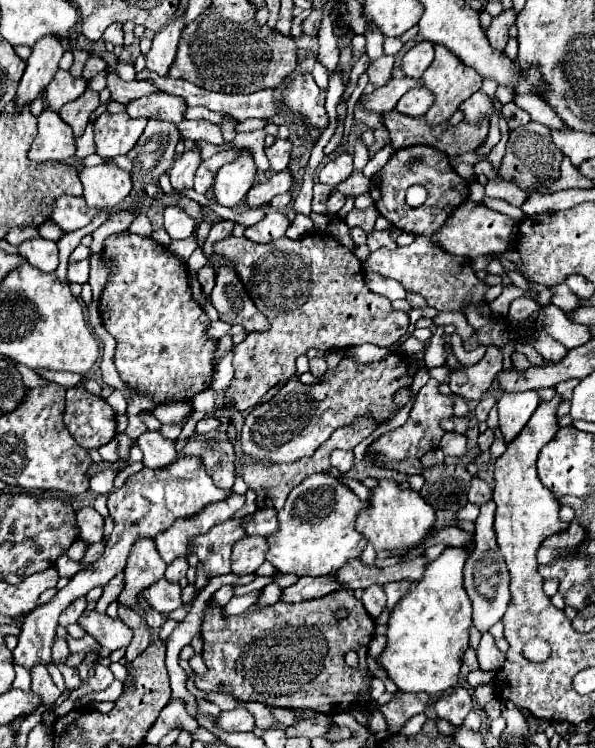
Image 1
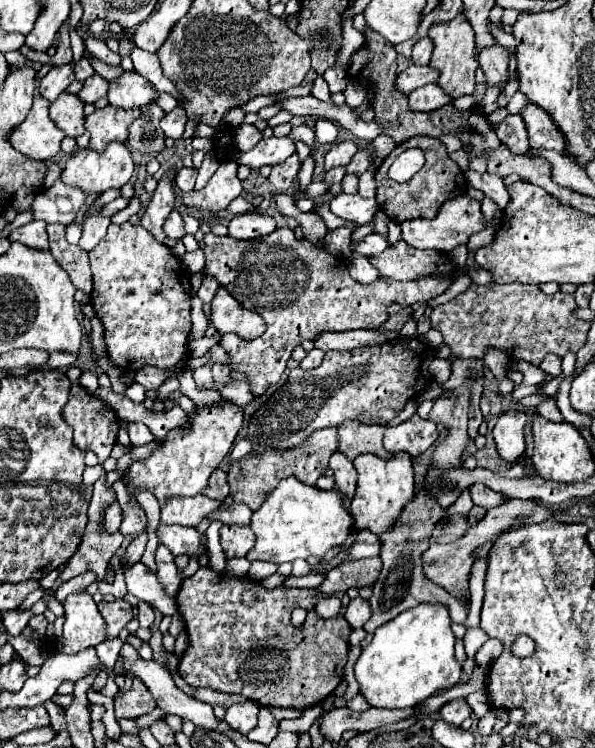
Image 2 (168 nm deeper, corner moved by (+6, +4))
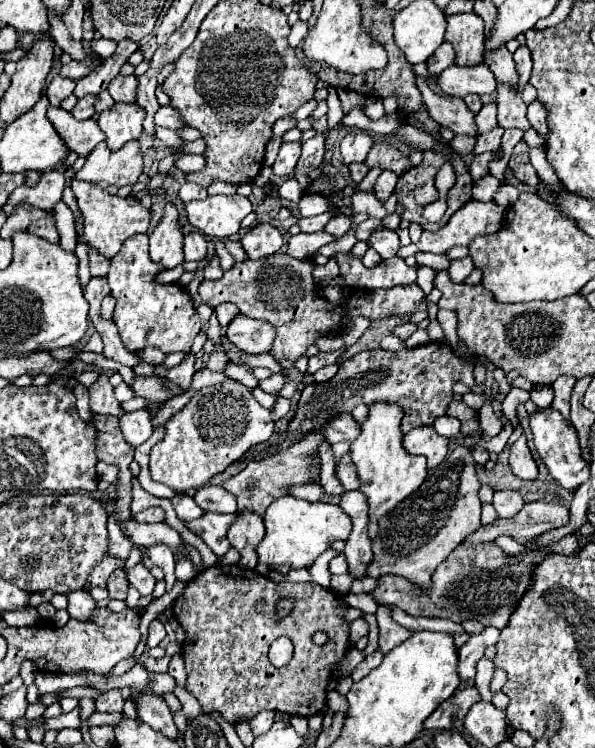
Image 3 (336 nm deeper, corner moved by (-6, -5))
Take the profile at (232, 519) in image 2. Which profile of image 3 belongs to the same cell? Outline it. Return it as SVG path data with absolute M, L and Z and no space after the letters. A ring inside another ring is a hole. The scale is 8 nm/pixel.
M204 512L200 518L196 518L196 522L184 522L184 526L188 530L192 530L196 536L200 536L210 546L210 550L218 558L222 558L230 548L230 542L226 538L226 530L234 518L236 518L236 514Z

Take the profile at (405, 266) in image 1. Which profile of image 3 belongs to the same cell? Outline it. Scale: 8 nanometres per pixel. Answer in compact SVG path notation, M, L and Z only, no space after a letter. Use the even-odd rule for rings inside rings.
M336 252L334 260L340 266L340 274L344 280L356 290L372 290L372 288L392 288L416 282L416 268L406 266L404 258L394 256L390 260L382 260L376 268L364 268L362 260L352 252Z

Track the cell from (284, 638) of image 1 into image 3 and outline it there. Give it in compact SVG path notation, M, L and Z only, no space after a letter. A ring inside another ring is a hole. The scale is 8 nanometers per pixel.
M216 564L212 568L202 570L196 578L192 578L184 592L172 604L174 618L186 632L186 640L182 644L182 656L186 666L186 690L192 692L204 712L218 712L224 716L226 722L236 726L242 720L252 720L262 710L274 710L284 714L300 714L300 716L314 716L326 704L326 686L328 678L332 676L332 666L348 652L348 632L350 628L342 622L346 606L342 604L340 596L332 590L324 590L318 584L276 584L266 576L260 576L256 570L240 568L240 566L226 566ZM284 596L296 600L294 612L284 620L276 618L276 602ZM264 602L268 608L264 612L256 612L256 604ZM316 632L324 632L328 642L318 646L312 642ZM290 636L294 642L294 656L292 660L276 668L268 660L268 648L274 638Z

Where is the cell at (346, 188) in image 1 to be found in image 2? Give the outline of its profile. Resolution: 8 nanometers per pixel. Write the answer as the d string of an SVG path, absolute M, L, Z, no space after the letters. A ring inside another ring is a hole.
M360 149L354 157L352 157L352 161L350 161L350 165L346 167L346 173L354 173L354 175L362 175L366 169L368 169L368 165L370 165L370 159L372 159L372 155L368 153L368 151L364 151L364 149Z

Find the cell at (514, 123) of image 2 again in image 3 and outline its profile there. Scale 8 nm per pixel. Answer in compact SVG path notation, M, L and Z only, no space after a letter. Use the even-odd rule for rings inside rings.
M524 140L518 142L518 144L514 146L512 158L510 158L510 162L508 162L508 168L510 168L510 172L514 174L514 178L518 178L520 182L536 188L540 180L538 180L538 174L536 174L536 170L532 168L532 164L530 164L530 160L528 160L528 150L530 150L530 148L528 148L528 144L526 144Z

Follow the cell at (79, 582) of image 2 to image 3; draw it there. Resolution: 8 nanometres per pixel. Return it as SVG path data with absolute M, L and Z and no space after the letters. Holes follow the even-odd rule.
M106 554L106 558L92 570L92 574L90 574L90 578L88 578L88 584L86 584L86 590L90 590L92 586L102 586L102 588L104 588L108 576L110 576L116 568L124 568L124 564L126 564L126 560L120 562L120 558L112 558L110 554Z

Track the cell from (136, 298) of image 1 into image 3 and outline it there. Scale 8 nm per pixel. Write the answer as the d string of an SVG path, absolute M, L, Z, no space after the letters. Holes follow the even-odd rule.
M136 234L134 238L128 238L120 252L110 260L108 284L112 296L118 300L112 320L130 352L138 352L148 346L160 348L166 354L190 352L192 340L200 332L200 318L186 290L176 284L154 282L160 270L160 264L152 262L148 256L148 234Z

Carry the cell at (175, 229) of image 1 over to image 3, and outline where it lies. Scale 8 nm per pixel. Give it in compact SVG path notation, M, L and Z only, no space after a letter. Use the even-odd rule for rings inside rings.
M190 232L184 236L184 254L186 260L204 260L206 258L206 238L198 232Z

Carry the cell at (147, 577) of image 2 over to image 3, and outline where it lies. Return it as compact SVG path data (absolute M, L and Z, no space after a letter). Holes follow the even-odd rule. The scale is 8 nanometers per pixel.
M138 562L134 568L128 568L126 576L128 576L128 582L140 592L140 596L148 596L148 594L154 592L156 580L142 562Z

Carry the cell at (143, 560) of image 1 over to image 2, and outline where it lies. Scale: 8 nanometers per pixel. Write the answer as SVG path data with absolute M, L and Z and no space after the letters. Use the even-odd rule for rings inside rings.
M122 479L114 481L112 487L114 487L116 497L118 497L120 505L122 505L122 527L120 527L120 533L122 533L124 537L136 539L136 537L142 535L144 529L146 529L144 509L128 497L128 491L126 491L126 485L124 485Z

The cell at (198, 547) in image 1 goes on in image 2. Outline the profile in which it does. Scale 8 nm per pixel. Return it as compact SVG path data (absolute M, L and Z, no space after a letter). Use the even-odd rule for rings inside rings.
M158 525L158 539L172 551L172 555L206 555L206 535L198 533L196 527Z

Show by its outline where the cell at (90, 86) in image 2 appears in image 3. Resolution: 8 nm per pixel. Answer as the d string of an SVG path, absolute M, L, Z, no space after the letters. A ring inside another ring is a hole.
M84 96L76 102L76 106L70 110L70 114L76 120L88 120L94 114L94 96Z

